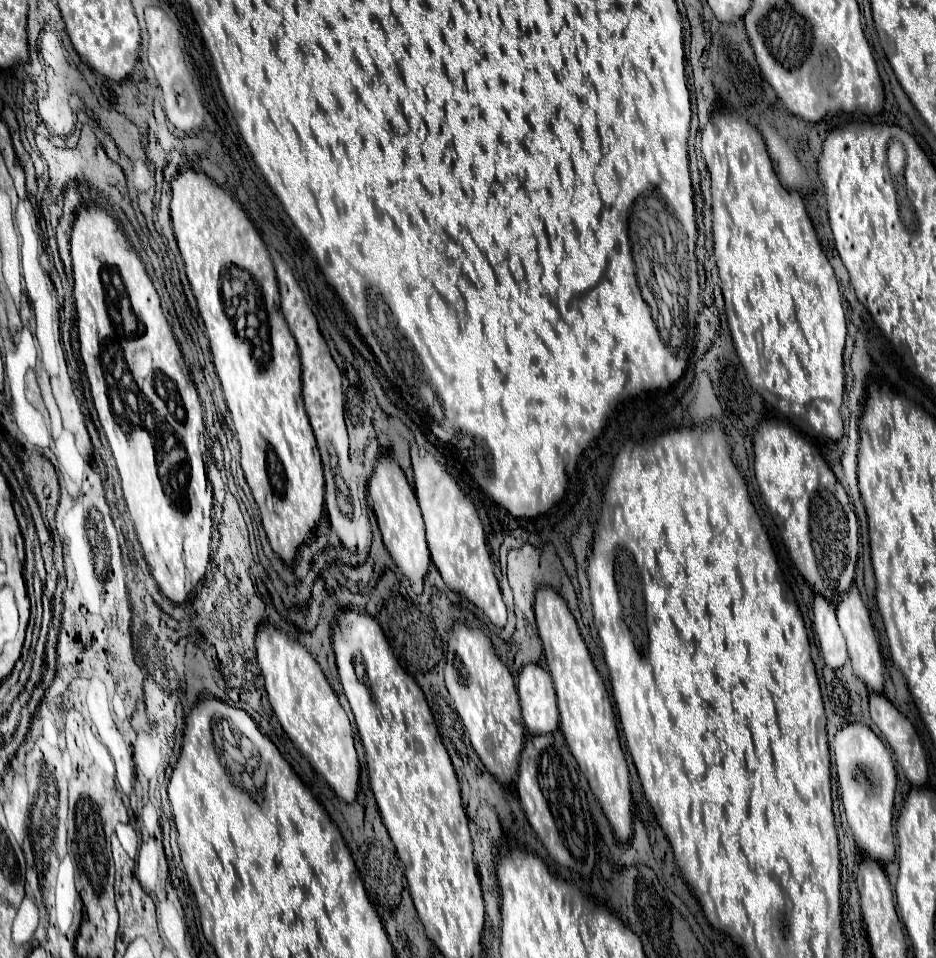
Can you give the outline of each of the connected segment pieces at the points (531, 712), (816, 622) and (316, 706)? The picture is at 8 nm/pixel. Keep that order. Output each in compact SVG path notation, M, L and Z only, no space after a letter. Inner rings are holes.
M525 665L517 677L523 723L531 735L553 733L559 727L557 697L551 675L539 665Z
M815 595L813 601L813 631L819 641L819 651L823 655L823 661L831 669L839 669L849 657L847 657L847 647L841 635L841 629L835 621L835 609Z
M265 625L257 633L257 663L265 679L269 703L287 737L329 787L345 803L353 803L359 789L359 761L351 723L313 655L283 631Z

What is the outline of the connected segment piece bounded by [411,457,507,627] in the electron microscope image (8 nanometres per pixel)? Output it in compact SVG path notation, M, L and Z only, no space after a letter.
M411 457L411 461L415 475L415 495L425 519L431 561L451 591L467 597L489 617L495 627L503 627L507 621L507 609L501 599L501 591L493 573L493 561L489 557L483 525L475 505L463 495L457 481L433 457Z

